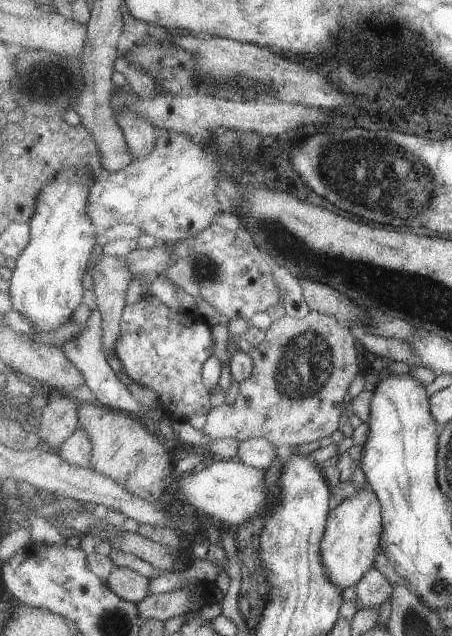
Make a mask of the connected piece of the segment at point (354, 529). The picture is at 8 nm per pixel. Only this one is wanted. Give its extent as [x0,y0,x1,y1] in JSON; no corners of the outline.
[322,486,384,588]

